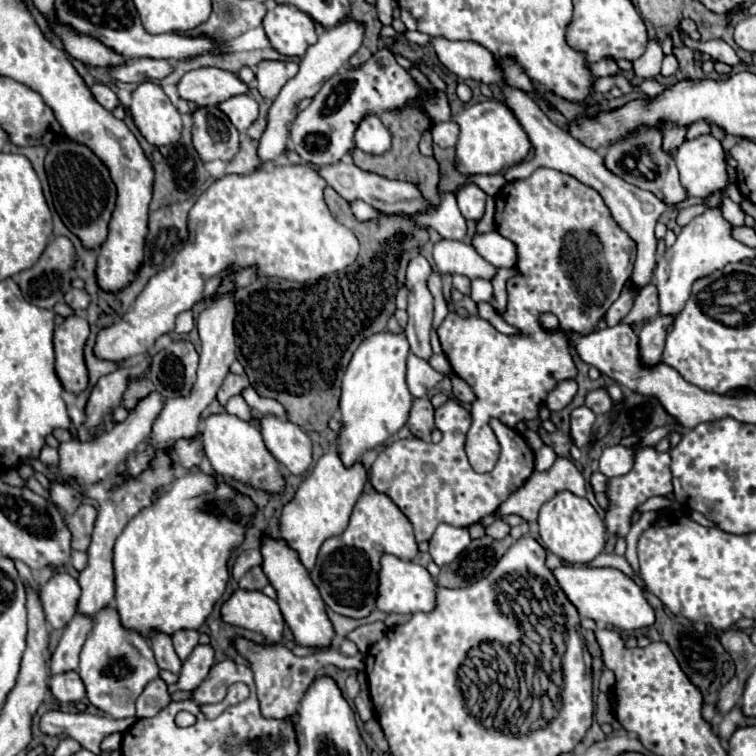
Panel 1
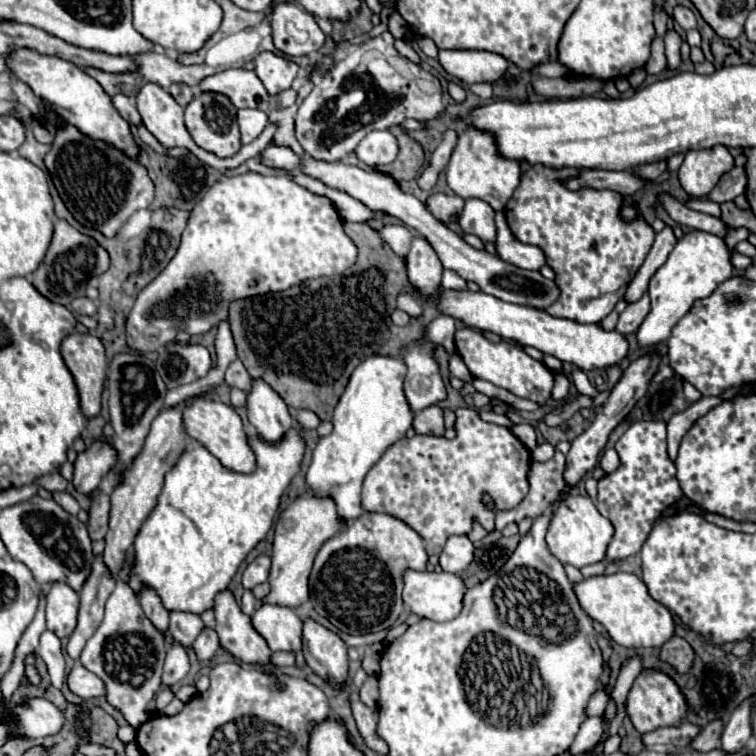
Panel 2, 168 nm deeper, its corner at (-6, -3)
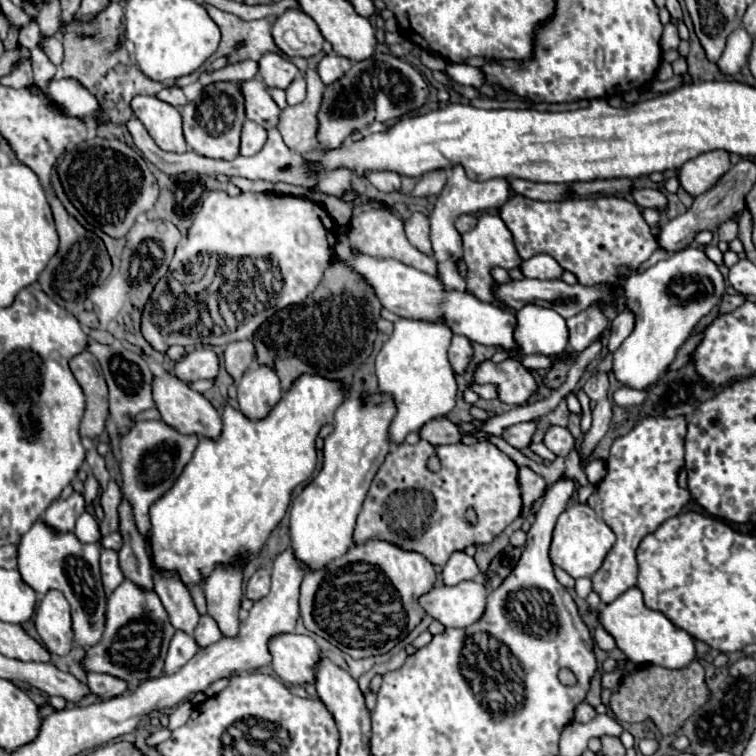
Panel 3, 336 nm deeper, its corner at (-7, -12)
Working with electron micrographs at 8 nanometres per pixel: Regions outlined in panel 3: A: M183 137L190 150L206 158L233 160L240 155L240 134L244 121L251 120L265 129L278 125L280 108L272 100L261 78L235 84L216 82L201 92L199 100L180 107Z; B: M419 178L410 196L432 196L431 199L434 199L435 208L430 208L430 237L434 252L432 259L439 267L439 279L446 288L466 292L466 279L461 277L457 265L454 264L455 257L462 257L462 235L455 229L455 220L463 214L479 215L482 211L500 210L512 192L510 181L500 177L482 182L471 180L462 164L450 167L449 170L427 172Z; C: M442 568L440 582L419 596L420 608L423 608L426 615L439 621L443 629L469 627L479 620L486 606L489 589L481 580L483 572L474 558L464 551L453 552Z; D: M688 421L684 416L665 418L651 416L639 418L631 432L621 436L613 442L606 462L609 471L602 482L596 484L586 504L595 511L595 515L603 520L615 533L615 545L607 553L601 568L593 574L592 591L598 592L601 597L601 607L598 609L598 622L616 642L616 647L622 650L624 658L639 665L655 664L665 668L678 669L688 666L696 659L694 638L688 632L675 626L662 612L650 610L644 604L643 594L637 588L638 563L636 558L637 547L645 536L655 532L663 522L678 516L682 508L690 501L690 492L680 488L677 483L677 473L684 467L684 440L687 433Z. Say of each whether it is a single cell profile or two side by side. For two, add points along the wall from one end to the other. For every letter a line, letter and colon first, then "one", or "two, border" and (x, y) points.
A: two, border (239, 83), (238, 87), (242, 95), (244, 116), (246, 118)
B: two, border (449, 170), (440, 193), (434, 199)
C: two, border (480, 580), (468, 579), (453, 585), (440, 582)
D: two, border (636, 585), (629, 587), (611, 601), (602, 605)

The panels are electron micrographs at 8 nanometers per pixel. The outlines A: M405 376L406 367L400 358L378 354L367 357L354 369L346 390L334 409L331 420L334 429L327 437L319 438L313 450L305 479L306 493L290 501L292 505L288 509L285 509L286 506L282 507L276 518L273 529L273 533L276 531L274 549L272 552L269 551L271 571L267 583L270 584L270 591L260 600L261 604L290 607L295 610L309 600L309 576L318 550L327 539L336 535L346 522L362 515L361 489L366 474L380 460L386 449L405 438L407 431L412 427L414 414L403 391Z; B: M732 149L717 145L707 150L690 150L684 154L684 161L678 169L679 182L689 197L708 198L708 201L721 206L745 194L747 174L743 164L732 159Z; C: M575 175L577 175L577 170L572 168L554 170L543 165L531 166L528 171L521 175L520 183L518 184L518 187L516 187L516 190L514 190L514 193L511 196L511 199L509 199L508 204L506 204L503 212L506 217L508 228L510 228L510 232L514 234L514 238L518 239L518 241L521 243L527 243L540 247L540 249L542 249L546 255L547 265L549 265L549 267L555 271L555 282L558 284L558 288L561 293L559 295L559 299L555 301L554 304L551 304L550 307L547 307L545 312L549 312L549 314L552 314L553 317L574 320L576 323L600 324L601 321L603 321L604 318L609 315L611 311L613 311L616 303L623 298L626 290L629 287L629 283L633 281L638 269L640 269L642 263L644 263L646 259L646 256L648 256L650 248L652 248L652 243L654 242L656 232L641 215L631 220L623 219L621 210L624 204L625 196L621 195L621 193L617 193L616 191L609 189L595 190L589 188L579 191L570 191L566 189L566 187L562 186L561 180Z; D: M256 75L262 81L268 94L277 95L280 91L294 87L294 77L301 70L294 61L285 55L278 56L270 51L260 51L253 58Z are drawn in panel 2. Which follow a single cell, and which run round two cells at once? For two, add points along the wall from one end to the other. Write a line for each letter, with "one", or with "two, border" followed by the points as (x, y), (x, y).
A: two, border (306, 493), (308, 491), (314, 496), (325, 495), (331, 498), (337, 516), (345, 523)
B: two, border (736, 164), (717, 181), (707, 193), (707, 197)
C: one
D: one

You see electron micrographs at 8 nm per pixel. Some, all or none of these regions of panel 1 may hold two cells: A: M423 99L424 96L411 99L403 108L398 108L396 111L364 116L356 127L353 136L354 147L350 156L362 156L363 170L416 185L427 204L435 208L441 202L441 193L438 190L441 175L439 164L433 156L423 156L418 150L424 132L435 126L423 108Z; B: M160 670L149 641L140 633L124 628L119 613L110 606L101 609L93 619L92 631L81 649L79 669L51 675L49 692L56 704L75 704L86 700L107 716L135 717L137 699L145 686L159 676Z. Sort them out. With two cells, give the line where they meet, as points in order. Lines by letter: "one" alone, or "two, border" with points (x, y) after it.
A: two, border (379, 115), (381, 123), (389, 131), (390, 146), (378, 154), (354, 146)
B: two, border (77, 671), (85, 689), (86, 699)

